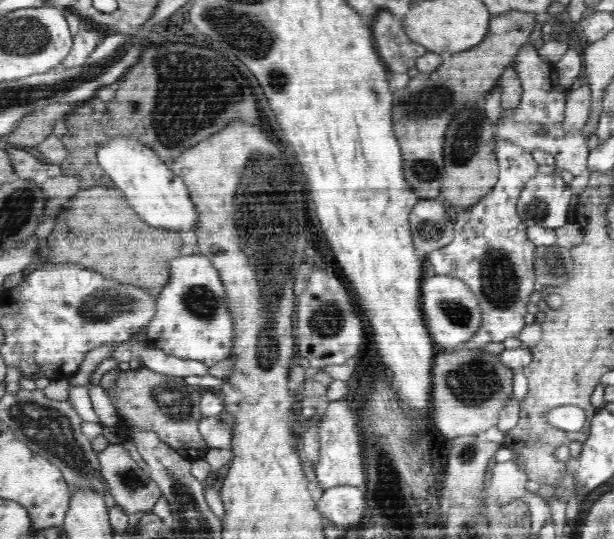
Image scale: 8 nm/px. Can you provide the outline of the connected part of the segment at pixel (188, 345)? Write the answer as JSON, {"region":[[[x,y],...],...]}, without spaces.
{"region":[[[203,254],[178,256],[170,262],[170,278],[157,299],[158,313],[143,329],[147,346],[160,348],[167,355],[198,360],[205,366],[215,366],[227,358],[227,346],[232,343],[232,317],[224,304],[224,288],[219,273]]]}

